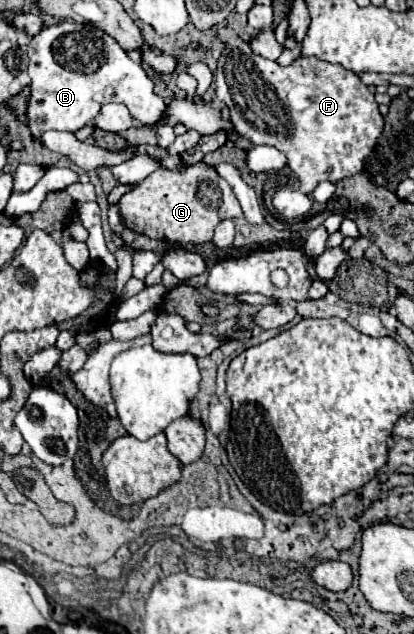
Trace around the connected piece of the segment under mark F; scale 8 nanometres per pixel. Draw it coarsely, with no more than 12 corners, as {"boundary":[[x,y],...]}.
{"boundary":[[228,27],[216,97],[308,195],[362,171],[384,117],[356,73]]}

